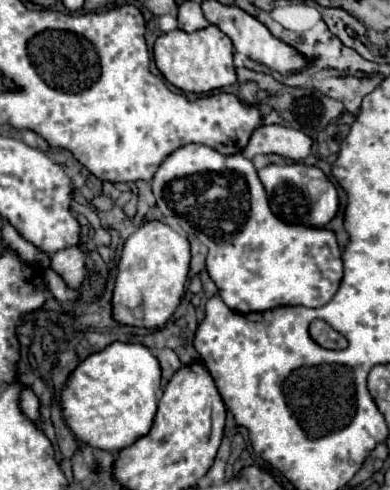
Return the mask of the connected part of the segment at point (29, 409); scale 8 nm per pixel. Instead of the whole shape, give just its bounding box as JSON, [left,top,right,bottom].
[18,387,40,421]

